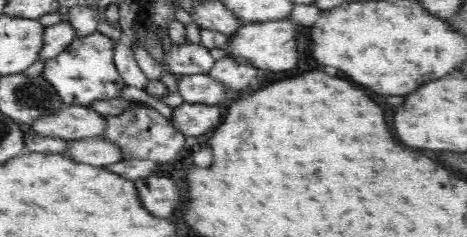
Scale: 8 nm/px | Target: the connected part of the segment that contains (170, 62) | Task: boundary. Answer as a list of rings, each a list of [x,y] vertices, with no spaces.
[[[184,43],[180,47],[172,47],[170,54],[165,55],[164,70],[170,69],[175,74],[207,75],[213,72],[215,58],[209,48],[203,45]]]

